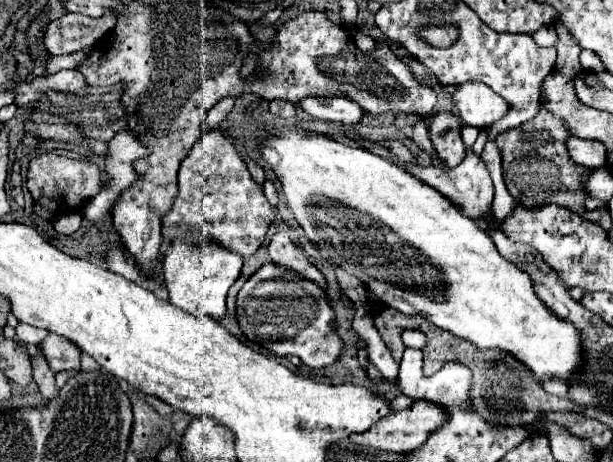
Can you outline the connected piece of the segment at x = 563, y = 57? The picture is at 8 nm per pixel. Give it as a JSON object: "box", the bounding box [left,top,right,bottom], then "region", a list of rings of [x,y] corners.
{"box":[554,22,582,78],"region":[[[556,22],[554,28],[558,32],[558,42],[556,42],[558,58],[556,58],[554,70],[560,72],[560,74],[564,74],[564,76],[568,76],[568,78],[576,78],[578,74],[582,74],[580,62],[578,62],[580,46],[574,42],[574,38],[570,36],[570,32],[560,22]]]}

